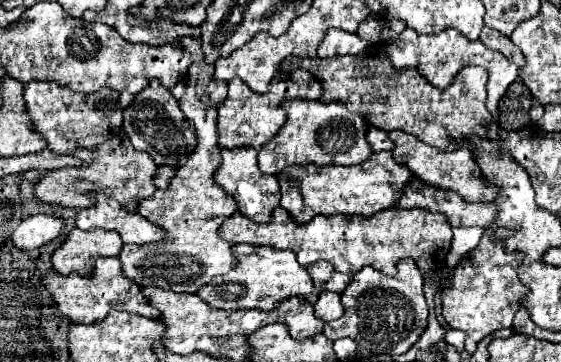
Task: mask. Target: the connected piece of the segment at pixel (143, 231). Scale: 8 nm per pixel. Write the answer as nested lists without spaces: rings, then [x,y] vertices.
[[[97,193],[93,195],[93,199],[95,205],[77,211],[75,223],[79,229],[91,229],[91,227],[111,229],[121,235],[123,243],[137,243],[137,245],[163,241],[161,227],[145,221],[137,213],[121,209],[121,205],[111,197]]]

